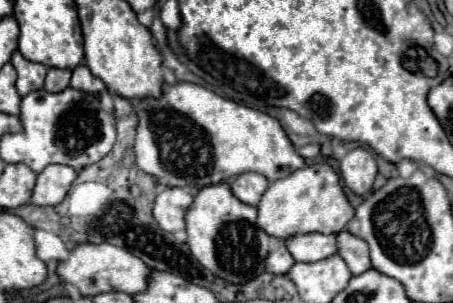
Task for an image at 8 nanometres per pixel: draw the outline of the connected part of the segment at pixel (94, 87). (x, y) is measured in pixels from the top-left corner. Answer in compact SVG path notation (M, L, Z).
M83 63L73 69L71 87L83 89L83 91L87 91L87 93L99 93L101 89L105 89L103 81L99 81L99 77L95 77L95 75L87 69L87 65L83 65Z

